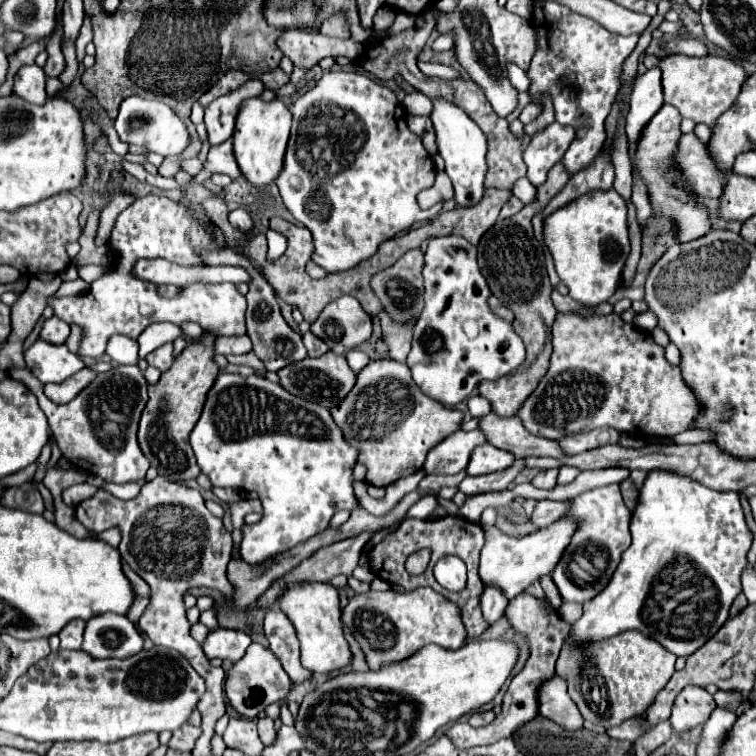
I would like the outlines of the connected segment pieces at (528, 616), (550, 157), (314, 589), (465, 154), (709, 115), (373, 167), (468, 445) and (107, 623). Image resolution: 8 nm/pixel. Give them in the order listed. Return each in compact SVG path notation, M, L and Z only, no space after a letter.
M522 592L522 594L518 594L516 598L512 598L508 602L506 618L508 618L510 626L514 628L514 632L522 634L528 640L530 656L528 656L524 668L512 678L506 694L504 694L506 702L502 706L502 712L496 716L496 720L492 724L482 726L482 728L472 728L468 722L454 722L446 730L446 736L450 736L452 742L458 748L490 744L490 742L496 742L498 738L512 736L520 726L524 726L524 722L530 722L538 714L538 692L540 692L540 686L542 686L542 682L554 678L554 674L556 674L554 664L556 664L556 658L558 658L558 652L560 652L560 646L562 646L564 638L570 632L570 624L564 622L552 608L548 608L544 600L540 600L540 598L536 598L536 596L528 594L528 592Z
M552 122L542 132L532 136L530 146L524 150L524 162L528 166L528 180L540 186L546 180L548 170L564 156L574 140L574 128Z
M302 582L286 588L278 598L280 610L292 620L302 644L302 664L310 672L332 672L352 660L348 642L342 634L338 590L328 582Z
M434 98L432 100L432 114L430 120L436 130L436 144L438 144L438 154L446 162L446 174L450 176L454 184L454 200L460 206L472 206L478 202L484 194L484 176L486 176L486 136L482 130L466 116L466 112L444 100L444 98Z
M672 54L668 58L645 56L643 63L647 69L654 64L660 66L664 102L678 108L682 118L690 118L706 126L712 126L716 118L730 108L730 104L738 96L742 82L746 80L746 72L742 66L720 56L702 56L702 58L684 54Z
M344 70L326 72L326 74L316 82L314 88L310 88L304 96L300 96L300 98L290 106L290 110L292 110L292 114L294 114L294 118L292 118L292 136L290 136L290 142L288 142L288 148L286 148L286 156L284 156L284 166L282 166L282 170L280 170L278 178L276 178L276 184L278 184L278 188L280 188L280 196L282 196L284 204L286 204L286 208L292 212L294 220L298 220L300 224L304 224L304 226L312 232L314 246L316 246L312 260L314 260L318 266L322 266L326 272L342 272L342 270L354 268L358 262L362 262L362 260L374 256L376 250L378 250L378 246L380 246L382 242L394 238L396 234L400 234L400 232L412 228L412 226L418 224L418 222L426 222L426 220L432 220L432 218L438 216L442 204L436 204L436 206L432 206L430 210L422 210L422 208L418 206L418 200L416 200L418 192L422 192L422 190L426 190L426 188L430 188L430 186L434 184L436 166L434 166L430 154L426 152L426 148L422 146L422 140L420 140L416 134L412 134L412 132L408 130L408 126L406 126L406 112L402 110L402 104L398 104L396 94L394 94L390 88L386 88L386 86L374 82L372 78L368 78L368 76L364 76L364 74L344 72Z
M480 428L464 432L458 430L434 446L424 462L426 474L458 474L470 462L470 456L476 446L486 444L486 436Z
M100 614L98 618L90 618L86 630L84 630L84 644L82 650L86 650L94 658L130 658L138 654L144 648L144 640L136 626L120 614Z

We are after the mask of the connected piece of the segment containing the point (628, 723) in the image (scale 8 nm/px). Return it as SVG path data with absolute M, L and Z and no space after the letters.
M645 714L628 719L621 725L609 728L607 734L615 740L630 741L634 743L645 731Z

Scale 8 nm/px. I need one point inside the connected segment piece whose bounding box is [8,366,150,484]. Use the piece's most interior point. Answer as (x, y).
(97, 430)

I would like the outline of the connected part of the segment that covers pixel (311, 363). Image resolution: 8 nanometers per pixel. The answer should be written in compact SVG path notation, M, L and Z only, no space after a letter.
M332 350L320 358L304 358L302 362L296 362L294 366L286 366L278 372L278 376L280 376L280 384L290 394L298 398L306 398L310 402L318 402L320 406L326 406L326 408L338 406L356 384L356 372L348 366L346 356L334 354Z

